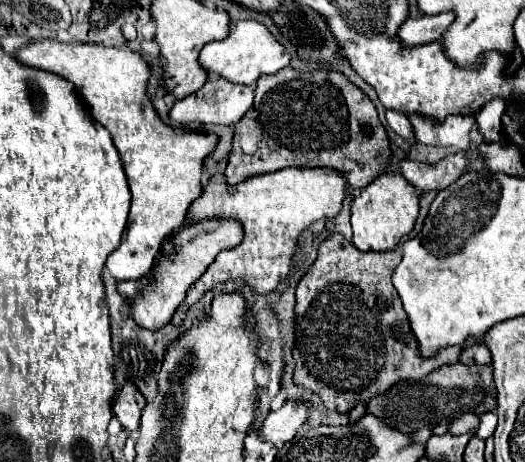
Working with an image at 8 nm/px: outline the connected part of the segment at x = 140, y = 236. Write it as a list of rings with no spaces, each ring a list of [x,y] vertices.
[[[45,39],[45,43],[33,41],[29,47],[21,49],[17,59],[29,67],[45,69],[71,81],[87,103],[91,117],[111,133],[125,167],[133,199],[127,231],[121,239],[121,247],[107,257],[107,269],[117,281],[137,281],[145,277],[161,251],[161,243],[173,233],[173,229],[185,223],[189,205],[201,195],[203,161],[215,151],[219,137],[183,131],[181,127],[163,123],[147,95],[151,67],[129,47]]]

